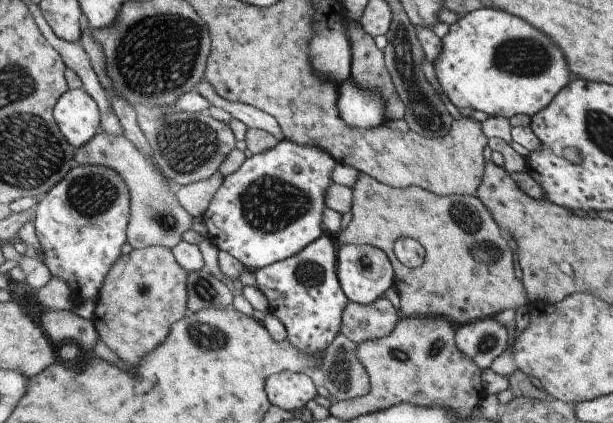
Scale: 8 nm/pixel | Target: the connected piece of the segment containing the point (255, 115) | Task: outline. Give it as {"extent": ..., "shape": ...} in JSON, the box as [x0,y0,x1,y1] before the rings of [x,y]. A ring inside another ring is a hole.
{"extent":[197,78,285,142],"shape":[[[205,78],[200,81],[197,87],[197,91],[205,98],[210,101],[212,106],[224,109],[228,111],[235,119],[242,121],[249,129],[254,128],[258,130],[265,130],[272,133],[278,142],[285,139],[283,130],[281,129],[280,123],[271,114],[264,112],[256,106],[250,104],[230,101],[216,93],[211,82]]]}

